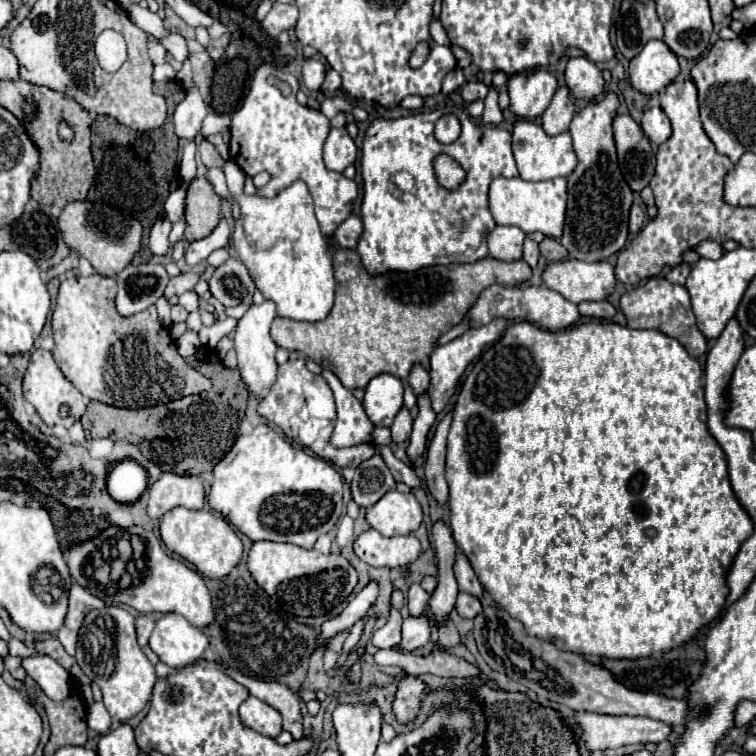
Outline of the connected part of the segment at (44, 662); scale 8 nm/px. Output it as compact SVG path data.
M47 655L23 659L23 669L53 701L65 701L71 695L71 675Z

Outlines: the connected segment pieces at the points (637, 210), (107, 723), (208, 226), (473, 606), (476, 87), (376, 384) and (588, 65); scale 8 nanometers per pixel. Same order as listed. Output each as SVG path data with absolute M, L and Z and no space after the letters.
M633 205L633 207L631 207L631 217L629 217L629 233L637 235L637 233L643 229L645 221L647 221L645 211L643 211L639 205Z
M101 701L95 703L89 709L89 713L87 713L87 727L93 729L93 731L97 731L99 735L103 735L103 733L107 733L111 729L111 717L109 717L109 713L103 707Z
M205 177L193 179L187 189L185 201L185 239L199 241L207 237L221 219L221 199L215 195L213 185Z
M459 593L455 609L463 619L475 619L481 613L481 603L475 597L471 597L469 593Z
M469 81L461 87L461 97L465 103L473 103L477 99L485 99L487 95L487 85L481 81Z
M389 373L377 375L365 389L363 407L375 427L391 427L403 407L403 381Z
M585 57L567 61L565 81L575 99L595 99L603 95L603 75L595 63Z

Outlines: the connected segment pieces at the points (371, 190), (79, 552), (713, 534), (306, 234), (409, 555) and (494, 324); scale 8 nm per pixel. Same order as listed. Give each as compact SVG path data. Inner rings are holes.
M453 109L453 113L457 115L459 123L461 123L461 137L451 143L451 145L443 145L439 141L435 141L435 135L433 135L433 125L435 121L443 115L443 111L431 111L431 113L417 113L417 115L409 115L409 117L401 117L401 119L375 119L367 133L365 133L365 139L363 139L363 155L361 155L361 175L363 175L363 203L361 203L361 219L363 219L363 235L359 239L359 245L357 245L357 253L361 255L361 261L363 261L363 267L367 269L369 275L383 275L383 273L389 273L389 271L397 271L397 273L411 273L411 271L417 271L417 269L423 269L423 267L431 267L431 265L449 265L449 263L475 263L479 259L485 259L487 257L487 243L485 243L485 237L489 231L495 229L495 221L493 217L487 215L487 209L489 209L489 203L487 203L487 191L489 191L489 183L495 179L495 177L517 177L517 167L515 167L515 159L513 159L513 151L511 151L511 133L503 127L495 127L495 125L479 125L475 123L471 117L467 119L465 111L463 109ZM437 155L449 155L453 157L463 169L465 169L465 181L459 185L459 189L455 191L447 191L443 189L435 175L433 175L433 159Z
M109 527L99 537L71 547L65 553L65 559L73 581L77 581L89 593L93 593L95 597L101 597L111 605L129 605L139 613L179 613L197 629L209 627L215 621L215 609L213 609L211 593L205 585L205 579L195 569L167 555L167 551L161 545L161 539L155 537L151 531L137 529L137 527L121 531L119 527ZM125 535L129 537L137 535L145 541L145 569L131 571L131 575L127 569L123 573L113 571L113 563L115 559L119 559L117 543Z
M529 321L513 323L467 371L447 437L445 477L449 483L451 531L487 593L521 621L529 635L579 655L641 659L691 643L703 627L721 617L729 595L727 573L741 543L753 533L753 521L731 489L723 449L707 431L701 375L699 361L689 357L673 337L653 329L621 327L611 321L589 321L563 331L547 331Z
M295 181L273 199L239 197L241 217L235 223L233 245L261 295L277 305L277 315L293 321L323 321L333 307L333 263L319 231L313 201L303 181Z
M369 529L361 533L353 551L371 567L407 567L421 555L421 543L415 535L405 537L383 537L379 531Z
M497 317L497 319L493 319L493 321L487 323L487 325L471 327L469 331L465 331L465 333L459 335L459 337L455 337L453 341L435 347L435 351L433 351L433 355L431 355L431 373L429 373L429 375L431 375L431 385L429 385L427 393L429 393L429 397L431 397L431 405L433 405L433 409L435 409L437 413L443 411L443 407L449 403L449 399L451 399L451 395L455 393L455 387L457 387L457 383L461 381L461 377L463 377L467 365L469 365L489 343L497 341L497 339L501 337L501 333L505 331L505 327L507 327L507 319Z

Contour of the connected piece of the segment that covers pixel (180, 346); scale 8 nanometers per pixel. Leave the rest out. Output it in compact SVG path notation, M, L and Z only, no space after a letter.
M185 331L185 335L181 335L181 337L177 339L177 351L179 351L179 355L185 357L185 359L191 357L199 347L201 347L199 335L193 333L193 331Z

